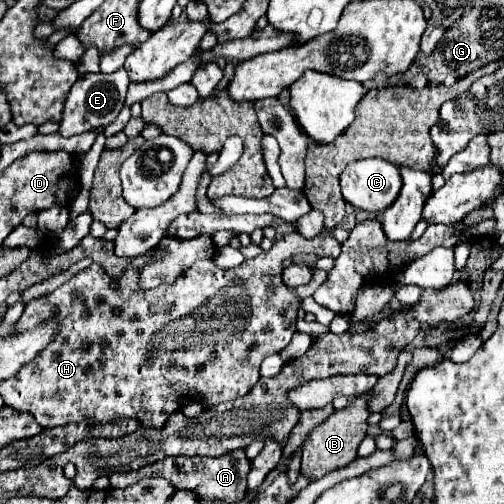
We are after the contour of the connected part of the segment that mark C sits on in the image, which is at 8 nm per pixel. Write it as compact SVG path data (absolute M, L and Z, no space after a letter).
M384 159L352 161L340 175L342 195L356 209L384 211L400 193L400 169Z

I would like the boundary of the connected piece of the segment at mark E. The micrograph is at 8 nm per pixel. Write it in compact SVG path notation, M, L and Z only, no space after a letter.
M118 69L116 73L86 73L82 75L66 101L66 111L64 111L64 119L60 123L58 133L62 137L72 137L78 133L86 133L86 131L98 131L102 127L106 127L108 123L112 123L120 109L124 107L124 97L126 97L126 89L128 89L130 81L128 81L128 73L126 69Z

